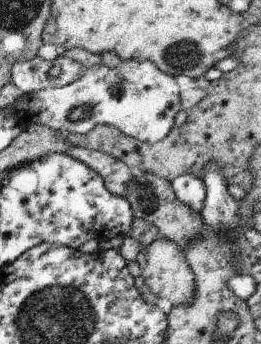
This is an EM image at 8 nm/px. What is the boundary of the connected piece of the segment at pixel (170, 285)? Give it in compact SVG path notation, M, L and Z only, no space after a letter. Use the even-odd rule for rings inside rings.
M166 237L157 238L147 247L147 266L142 271L147 286L159 298L167 298L173 306L183 306L193 300L195 276L182 252L182 248Z

